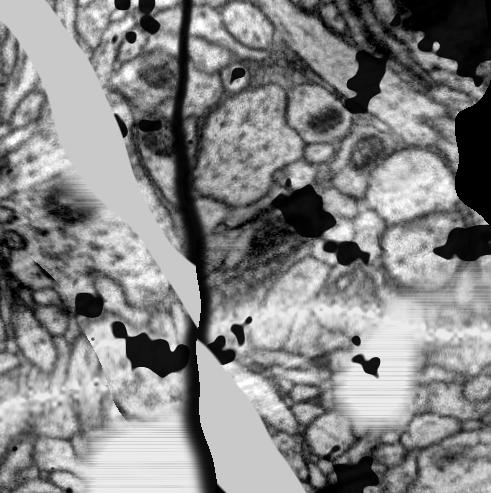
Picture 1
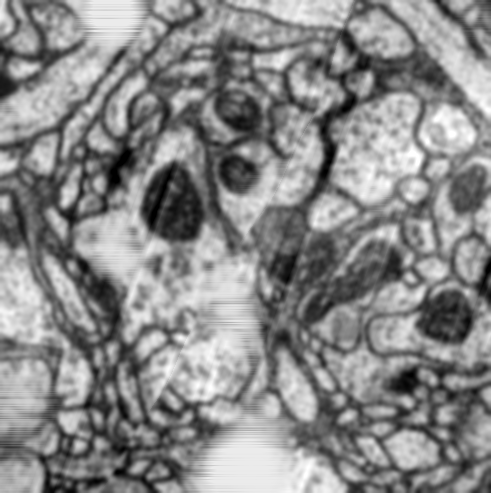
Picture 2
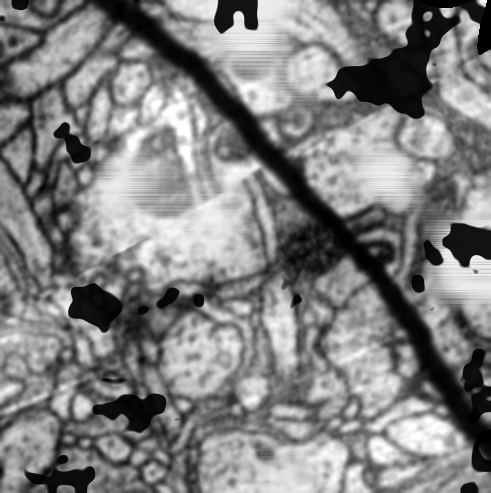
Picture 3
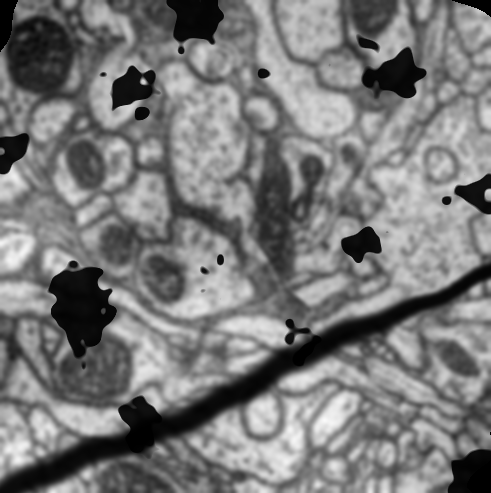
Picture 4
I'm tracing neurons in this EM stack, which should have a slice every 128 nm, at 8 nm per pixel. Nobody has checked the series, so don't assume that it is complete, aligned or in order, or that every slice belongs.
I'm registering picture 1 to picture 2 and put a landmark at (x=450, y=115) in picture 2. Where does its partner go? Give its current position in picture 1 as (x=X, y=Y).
(x=322, y=100)

